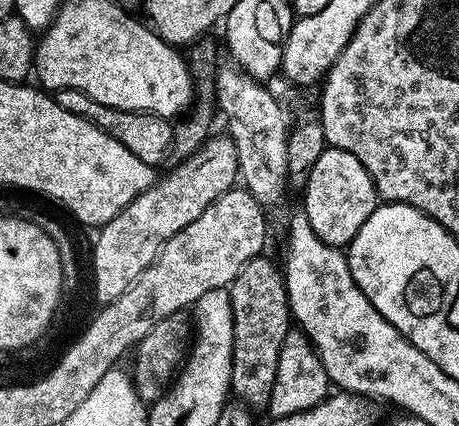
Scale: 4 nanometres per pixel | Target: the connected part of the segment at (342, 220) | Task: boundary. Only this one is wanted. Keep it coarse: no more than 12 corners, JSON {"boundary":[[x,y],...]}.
{"boundary":[[346,150],[312,166],[302,210],[330,247],[354,240],[380,200]]}

